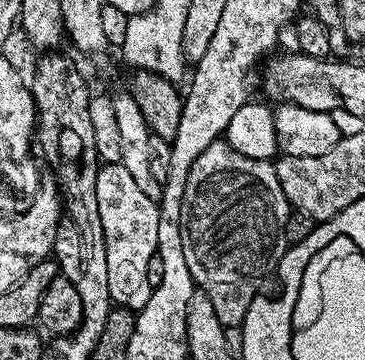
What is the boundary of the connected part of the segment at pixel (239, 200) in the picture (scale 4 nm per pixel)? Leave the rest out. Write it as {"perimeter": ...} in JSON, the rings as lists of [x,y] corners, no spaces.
{"perimeter":[[[219,139],[192,163],[182,204],[184,259],[188,259],[195,286],[212,303],[222,325],[241,326],[248,307],[259,296],[258,284],[285,257],[286,221],[291,210],[270,161],[248,159]]]}

